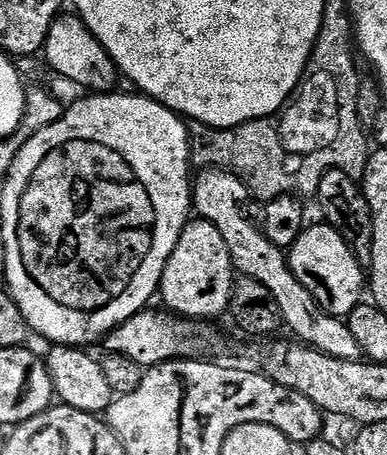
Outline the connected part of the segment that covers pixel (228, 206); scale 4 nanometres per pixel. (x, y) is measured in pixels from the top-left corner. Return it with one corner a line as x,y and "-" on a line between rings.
203,168
194,175
191,183
191,205
194,213
202,221
212,222
225,236
225,244
229,244
231,262
236,271
244,278
257,280
277,300
279,316
284,327
292,330
294,337
305,346
311,346
323,354
333,356
337,360
360,361
361,355
357,348
357,340
353,340
353,332
349,332
346,321
335,318
319,306
318,300
297,280
291,271
291,264
284,247
273,244
263,234
258,225
251,223
247,215
247,205
253,202
253,195
246,182
240,180
230,170

